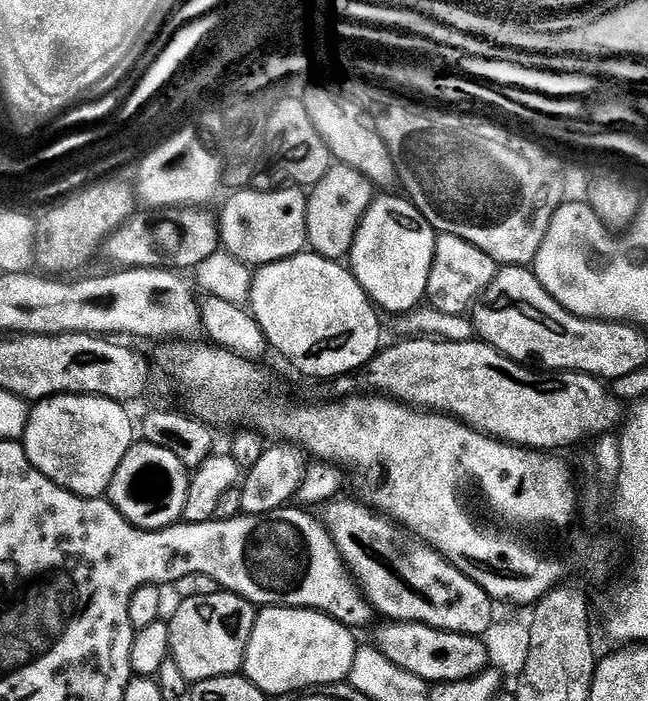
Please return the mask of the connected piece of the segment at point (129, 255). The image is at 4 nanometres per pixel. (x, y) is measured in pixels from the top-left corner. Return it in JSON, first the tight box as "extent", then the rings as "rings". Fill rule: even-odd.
{"extent":[106,210,221,270],"rings":[[[184,210],[177,220],[160,220],[148,228],[148,220],[140,214],[133,215],[127,224],[108,240],[106,253],[113,265],[130,268],[163,268],[165,270],[195,270],[221,247],[220,225],[208,210]]]}

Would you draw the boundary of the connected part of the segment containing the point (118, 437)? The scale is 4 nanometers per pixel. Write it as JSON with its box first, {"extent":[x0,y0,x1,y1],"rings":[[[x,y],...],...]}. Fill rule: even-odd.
{"extent":[22,396,134,500],"rings":[[[51,396],[49,400],[41,400],[28,413],[28,425],[24,431],[24,439],[22,441],[26,454],[30,458],[30,462],[39,470],[46,478],[50,478],[59,488],[65,488],[68,492],[74,493],[76,496],[82,496],[86,500],[95,500],[103,497],[107,493],[109,486],[112,485],[114,474],[118,470],[118,466],[122,466],[122,458],[126,458],[128,451],[132,449],[134,443],[134,424],[132,428],[132,420],[128,417],[128,412],[123,403],[115,400],[107,400],[105,396]]]}

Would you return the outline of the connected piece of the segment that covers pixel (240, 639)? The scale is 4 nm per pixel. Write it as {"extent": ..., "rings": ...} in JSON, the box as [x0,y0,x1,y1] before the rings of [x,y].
{"extent":[168,590,257,682],"rings":[[[223,590],[205,596],[186,598],[180,600],[177,605],[176,613],[173,614],[172,620],[170,619],[168,624],[171,663],[173,665],[176,663],[177,670],[188,679],[188,682],[237,675],[244,667],[244,655],[248,649],[250,634],[254,630],[257,605],[252,604],[249,600],[243,600],[234,592]]]}

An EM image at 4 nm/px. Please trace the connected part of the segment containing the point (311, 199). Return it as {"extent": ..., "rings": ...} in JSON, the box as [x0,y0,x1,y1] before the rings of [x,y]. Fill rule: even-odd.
{"extent":[307,162,374,261],"rings":[[[336,162],[313,184],[308,198],[307,247],[328,260],[343,261],[351,253],[356,231],[374,199],[374,185],[358,170]]]}

